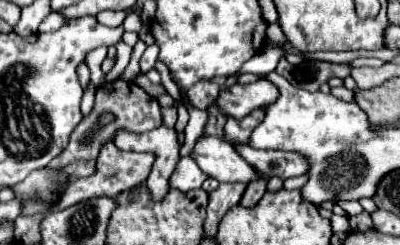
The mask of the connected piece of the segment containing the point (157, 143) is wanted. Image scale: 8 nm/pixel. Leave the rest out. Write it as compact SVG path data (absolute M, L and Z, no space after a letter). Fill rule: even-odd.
M160 126L156 130L144 132L142 136L134 136L134 132L118 130L114 134L116 148L132 152L154 152L156 162L146 180L150 194L154 200L160 200L168 192L168 178L180 158L180 148L176 140L176 130Z

